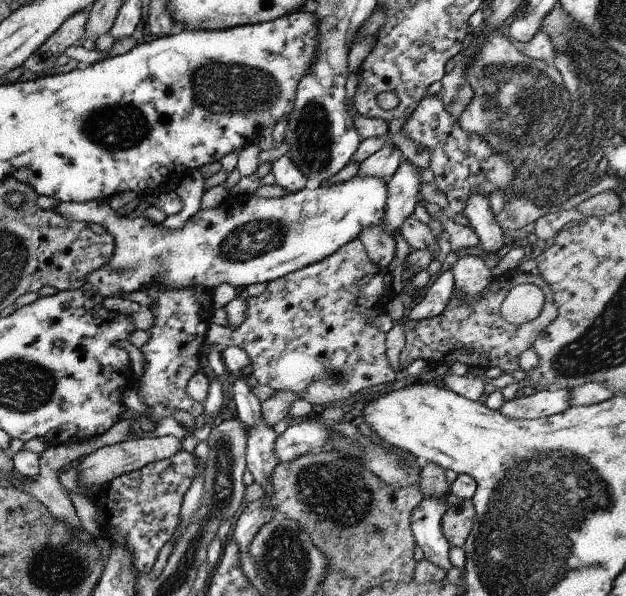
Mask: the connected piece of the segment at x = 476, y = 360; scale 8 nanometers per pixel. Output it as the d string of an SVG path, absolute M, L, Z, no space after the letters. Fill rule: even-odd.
M515 268L504 275L493 278L492 283L480 293L476 303L464 303L464 297L453 289L450 301L446 303L444 311L432 319L406 320L402 323L404 332L404 346L398 356L401 366L412 363L415 359L422 359L432 368L437 365L464 363L466 367L498 367L501 373L512 373L519 368L518 356L532 344L541 331L556 319L558 309L552 299L552 291L540 274L518 273ZM520 284L534 284L545 291L544 303L538 317L522 325L509 324L499 312L504 297L512 287Z

